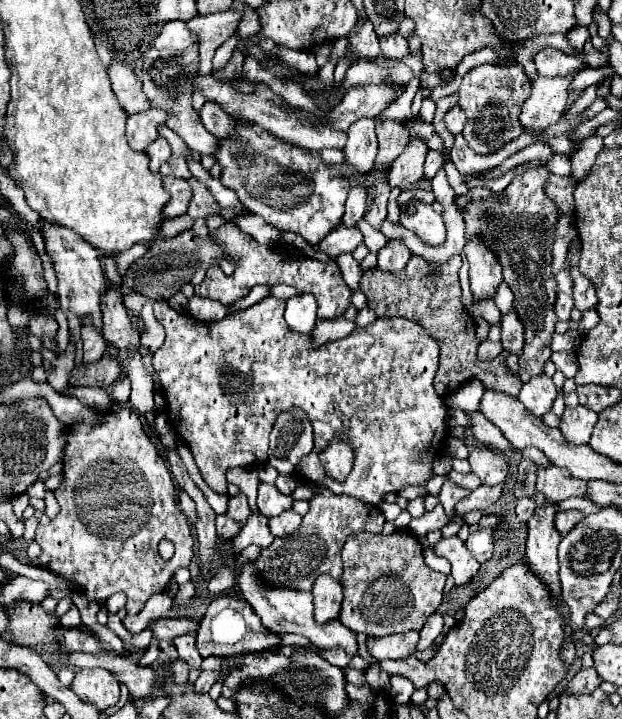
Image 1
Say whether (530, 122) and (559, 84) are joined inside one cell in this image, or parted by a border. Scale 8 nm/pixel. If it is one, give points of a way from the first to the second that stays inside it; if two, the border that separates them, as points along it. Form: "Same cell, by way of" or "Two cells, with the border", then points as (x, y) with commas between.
Same cell, by way of (526, 118)

